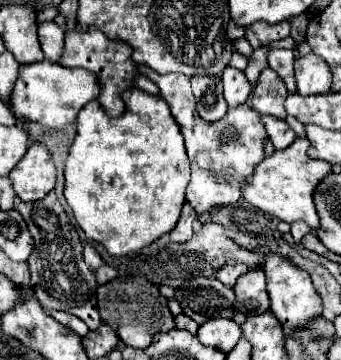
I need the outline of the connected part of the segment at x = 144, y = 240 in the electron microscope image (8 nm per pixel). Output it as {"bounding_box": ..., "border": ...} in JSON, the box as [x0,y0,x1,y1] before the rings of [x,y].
{"bounding_box":[66,89,190,257],"border":[[[140,89],[122,93],[126,113],[112,119],[98,107],[98,101],[90,101],[78,115],[76,139],[66,159],[66,201],[74,213],[74,219],[84,229],[86,237],[104,245],[114,257],[134,253],[148,247],[158,237],[170,233],[186,203],[184,193],[190,183],[190,163],[184,149],[184,139],[178,123],[172,119],[170,109],[162,97],[148,95]]]}

